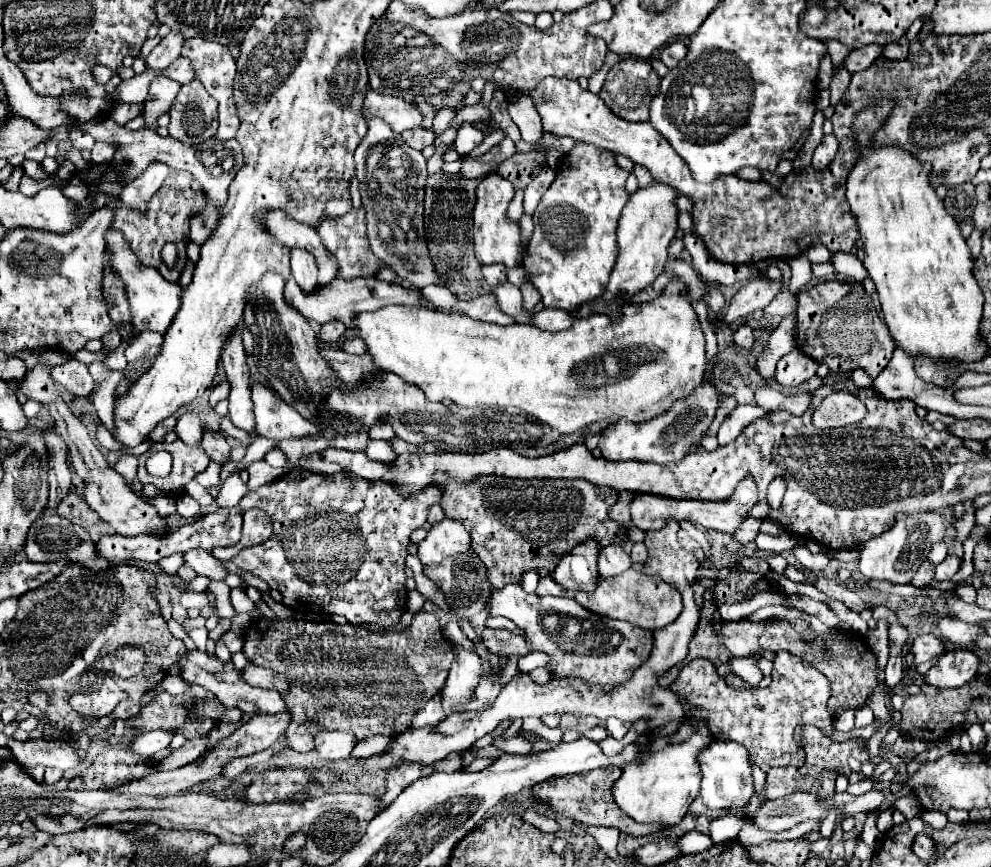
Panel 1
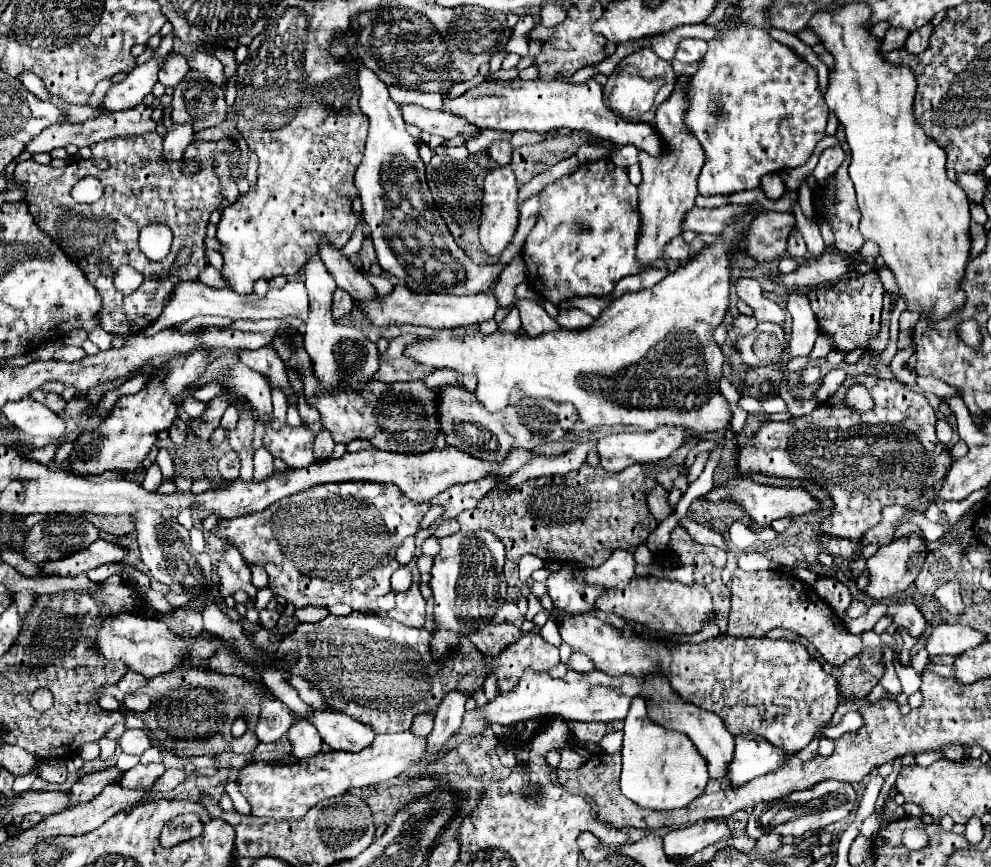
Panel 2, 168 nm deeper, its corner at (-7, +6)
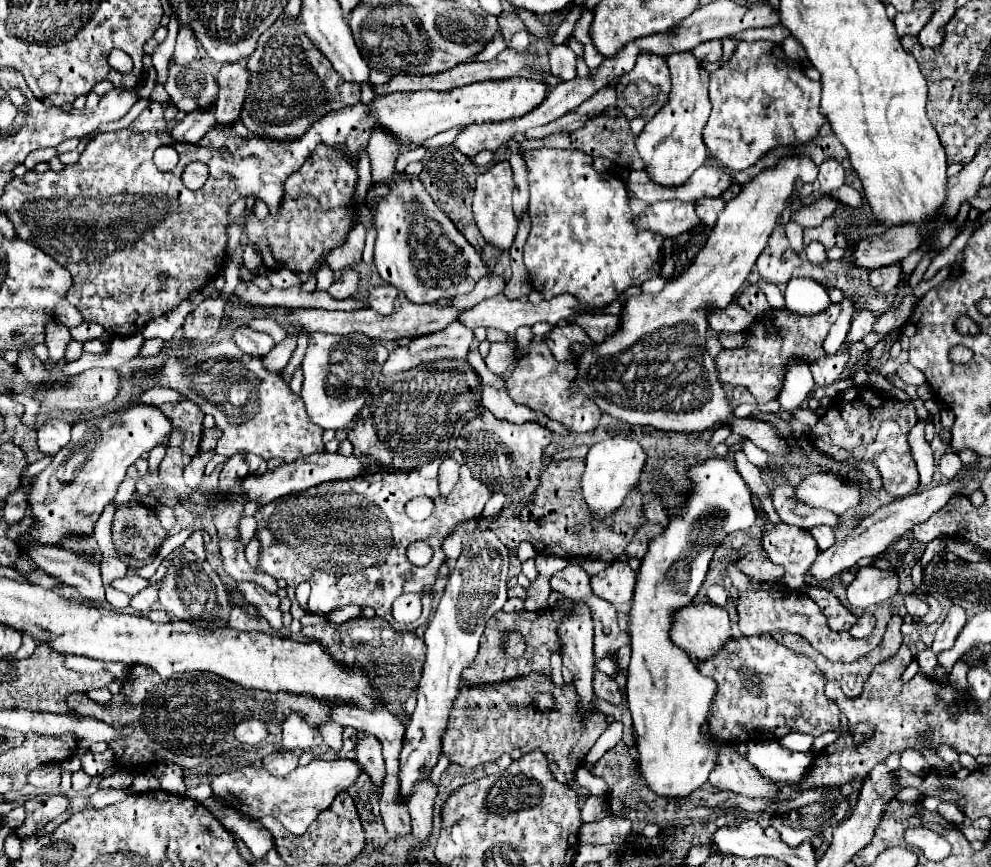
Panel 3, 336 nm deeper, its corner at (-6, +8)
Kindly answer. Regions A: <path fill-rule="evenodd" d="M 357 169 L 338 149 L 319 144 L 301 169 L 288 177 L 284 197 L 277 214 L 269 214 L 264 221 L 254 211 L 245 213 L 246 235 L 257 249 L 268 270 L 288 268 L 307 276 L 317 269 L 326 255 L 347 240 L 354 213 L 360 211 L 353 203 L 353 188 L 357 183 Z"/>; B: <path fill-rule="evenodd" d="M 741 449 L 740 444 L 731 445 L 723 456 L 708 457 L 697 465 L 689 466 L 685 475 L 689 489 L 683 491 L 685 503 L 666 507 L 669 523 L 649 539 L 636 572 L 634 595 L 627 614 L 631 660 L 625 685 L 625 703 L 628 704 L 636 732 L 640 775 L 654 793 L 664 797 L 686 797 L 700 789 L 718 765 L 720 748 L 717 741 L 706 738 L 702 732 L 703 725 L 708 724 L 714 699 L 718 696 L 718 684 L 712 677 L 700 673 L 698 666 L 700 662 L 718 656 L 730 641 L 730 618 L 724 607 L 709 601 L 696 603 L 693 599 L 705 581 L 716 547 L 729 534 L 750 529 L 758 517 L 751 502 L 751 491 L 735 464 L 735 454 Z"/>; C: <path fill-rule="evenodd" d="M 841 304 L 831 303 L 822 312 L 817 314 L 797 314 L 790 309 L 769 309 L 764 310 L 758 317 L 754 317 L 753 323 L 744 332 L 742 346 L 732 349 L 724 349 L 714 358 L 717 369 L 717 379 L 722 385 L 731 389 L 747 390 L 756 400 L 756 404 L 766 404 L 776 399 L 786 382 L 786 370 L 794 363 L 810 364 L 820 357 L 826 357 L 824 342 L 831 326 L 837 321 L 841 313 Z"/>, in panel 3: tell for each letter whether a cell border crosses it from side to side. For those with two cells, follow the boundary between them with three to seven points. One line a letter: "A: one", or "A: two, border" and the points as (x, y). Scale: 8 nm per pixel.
A: one
B: two, border (693, 601), (673, 615), (670, 635), (671, 639), (698, 663)
C: one

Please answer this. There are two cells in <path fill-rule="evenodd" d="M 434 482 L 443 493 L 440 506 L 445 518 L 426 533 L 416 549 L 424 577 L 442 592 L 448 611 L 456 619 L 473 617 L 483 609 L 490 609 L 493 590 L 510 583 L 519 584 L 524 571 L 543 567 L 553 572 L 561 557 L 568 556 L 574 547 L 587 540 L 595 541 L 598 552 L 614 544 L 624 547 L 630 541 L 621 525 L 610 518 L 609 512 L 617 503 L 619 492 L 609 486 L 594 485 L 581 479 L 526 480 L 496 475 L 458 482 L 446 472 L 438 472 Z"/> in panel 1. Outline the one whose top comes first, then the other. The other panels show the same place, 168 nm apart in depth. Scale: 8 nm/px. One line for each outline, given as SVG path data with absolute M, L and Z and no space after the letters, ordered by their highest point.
M438 472L434 482L443 493L440 506L445 516L460 521L468 531L474 556L485 564L493 590L502 589L510 583L519 584L522 573L529 569L543 567L553 572L561 557L568 556L574 547L587 540L595 541L598 552L614 544L624 547L630 541L621 525L610 518L609 512L617 503L619 492L609 486L594 485L581 479L526 480L496 475L458 482L446 472Z
M445 516L440 523L426 533L416 549L424 577L431 580L442 592L452 617L456 619L473 617L483 609L490 609L493 588L488 578L488 570L485 564L474 556L470 535L460 521Z

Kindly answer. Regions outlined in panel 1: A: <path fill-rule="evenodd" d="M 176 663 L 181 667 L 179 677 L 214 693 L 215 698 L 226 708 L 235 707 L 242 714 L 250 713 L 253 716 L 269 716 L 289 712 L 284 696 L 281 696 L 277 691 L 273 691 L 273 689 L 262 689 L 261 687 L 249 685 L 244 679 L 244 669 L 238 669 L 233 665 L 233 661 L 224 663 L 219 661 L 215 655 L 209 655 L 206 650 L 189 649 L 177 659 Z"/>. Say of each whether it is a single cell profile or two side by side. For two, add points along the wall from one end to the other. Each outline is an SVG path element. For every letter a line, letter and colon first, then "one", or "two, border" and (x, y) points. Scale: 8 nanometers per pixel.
A: one

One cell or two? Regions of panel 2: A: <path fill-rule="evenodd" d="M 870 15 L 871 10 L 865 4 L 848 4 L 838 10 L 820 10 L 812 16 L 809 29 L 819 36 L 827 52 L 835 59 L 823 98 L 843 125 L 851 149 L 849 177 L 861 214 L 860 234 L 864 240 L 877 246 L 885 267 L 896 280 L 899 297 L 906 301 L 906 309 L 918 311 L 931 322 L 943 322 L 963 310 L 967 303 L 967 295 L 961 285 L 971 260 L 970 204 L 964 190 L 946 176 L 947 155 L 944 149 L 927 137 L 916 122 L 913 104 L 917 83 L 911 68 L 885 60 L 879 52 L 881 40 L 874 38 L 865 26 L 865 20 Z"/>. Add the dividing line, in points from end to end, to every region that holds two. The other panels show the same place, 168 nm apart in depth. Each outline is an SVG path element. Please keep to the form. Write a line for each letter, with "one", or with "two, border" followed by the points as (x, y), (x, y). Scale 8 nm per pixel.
A: one

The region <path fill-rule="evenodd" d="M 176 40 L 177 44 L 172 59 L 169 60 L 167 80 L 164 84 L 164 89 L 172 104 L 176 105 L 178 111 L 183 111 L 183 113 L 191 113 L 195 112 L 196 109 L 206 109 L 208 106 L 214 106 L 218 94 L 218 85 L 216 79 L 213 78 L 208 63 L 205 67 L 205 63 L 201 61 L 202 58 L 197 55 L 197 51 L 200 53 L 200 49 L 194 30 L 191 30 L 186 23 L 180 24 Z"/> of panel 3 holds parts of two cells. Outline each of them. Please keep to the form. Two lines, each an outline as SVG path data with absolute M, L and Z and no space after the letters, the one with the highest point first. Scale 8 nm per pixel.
M180 24L177 35L177 44L175 45L172 60L178 65L188 65L192 61L199 59L197 51L200 53L198 38L195 38L194 30L189 25Z
M196 59L188 65L178 65L169 60L167 80L164 89L172 104L183 113L195 112L196 109L206 109L216 104L218 85L213 78L208 63Z

